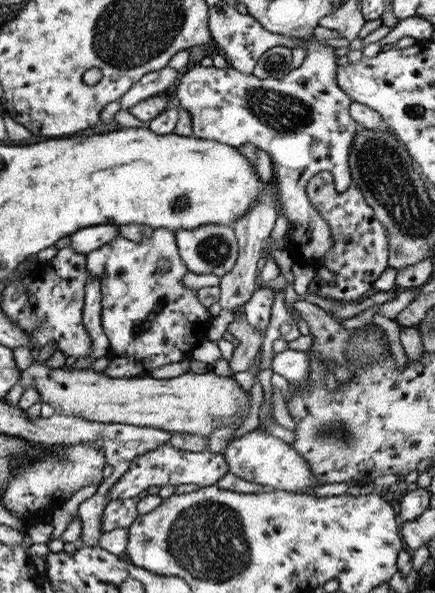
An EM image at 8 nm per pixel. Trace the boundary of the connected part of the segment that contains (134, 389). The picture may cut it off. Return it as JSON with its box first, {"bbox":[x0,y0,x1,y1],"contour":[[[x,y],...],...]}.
{"bbox":[20,364,252,438],"contour":[[[32,364],[21,371],[20,384],[25,390],[30,385],[36,387],[41,403],[54,406],[58,415],[74,416],[88,422],[158,428],[170,433],[187,433],[204,438],[224,427],[237,431],[252,408],[250,393],[240,387],[232,376],[222,377],[213,372],[186,372],[162,380],[151,376],[121,379],[100,375],[92,368],[52,369]]]}

